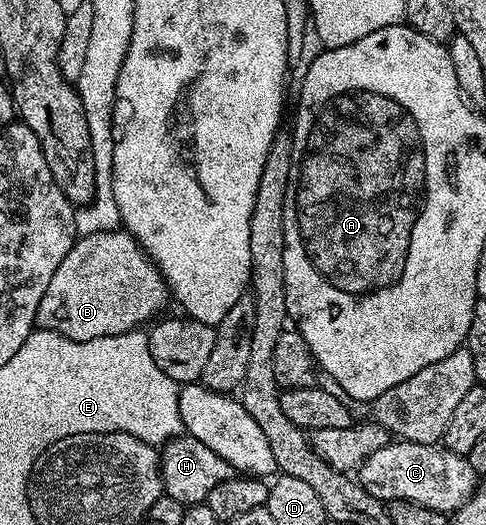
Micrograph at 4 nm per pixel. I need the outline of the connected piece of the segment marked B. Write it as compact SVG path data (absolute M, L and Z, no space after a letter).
M108 229L79 237L68 256L60 260L60 268L56 268L44 292L44 300L40 300L37 325L44 330L55 330L57 334L77 342L126 334L130 330L139 329L141 322L149 323L157 319L163 313L161 310L165 308L166 301L169 303L171 298L165 278L144 247L126 229Z

